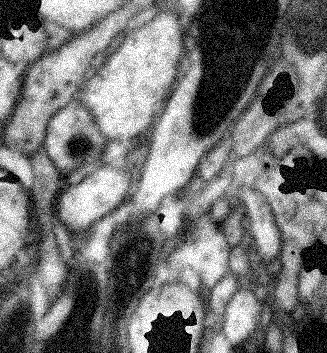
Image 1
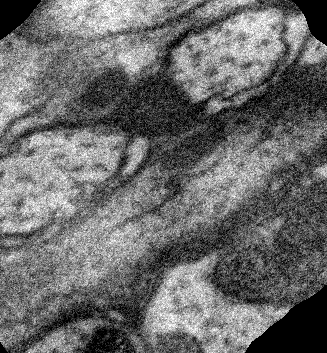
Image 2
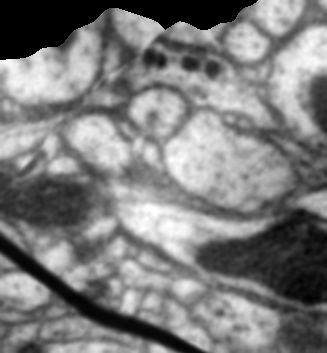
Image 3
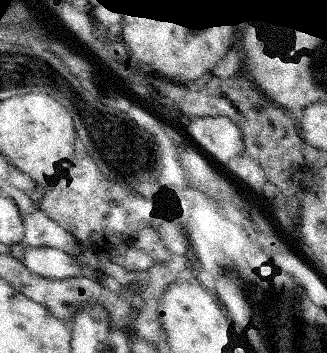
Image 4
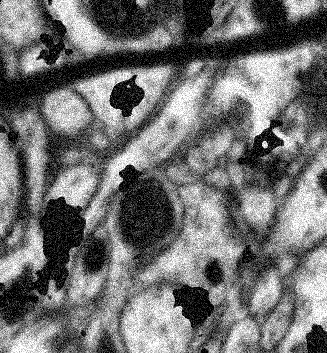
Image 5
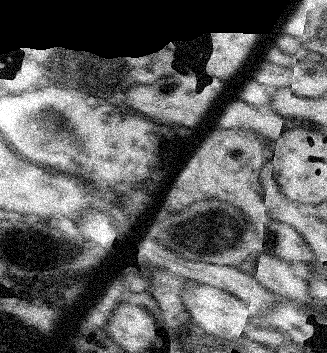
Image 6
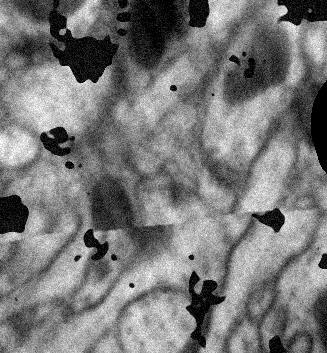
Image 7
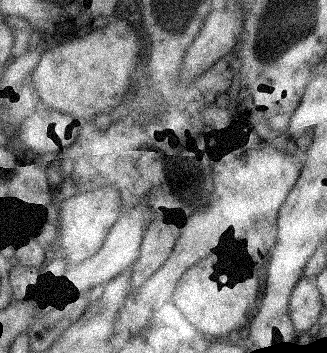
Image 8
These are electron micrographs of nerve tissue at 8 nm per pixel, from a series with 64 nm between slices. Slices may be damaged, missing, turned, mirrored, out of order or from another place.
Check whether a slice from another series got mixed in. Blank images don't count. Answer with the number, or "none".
2

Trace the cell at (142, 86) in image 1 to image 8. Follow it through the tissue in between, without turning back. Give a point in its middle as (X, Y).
(88, 77)

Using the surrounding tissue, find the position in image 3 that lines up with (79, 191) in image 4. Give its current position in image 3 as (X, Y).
(52, 262)

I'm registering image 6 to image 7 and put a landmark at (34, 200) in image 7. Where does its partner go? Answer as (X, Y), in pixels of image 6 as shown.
(187, 305)

